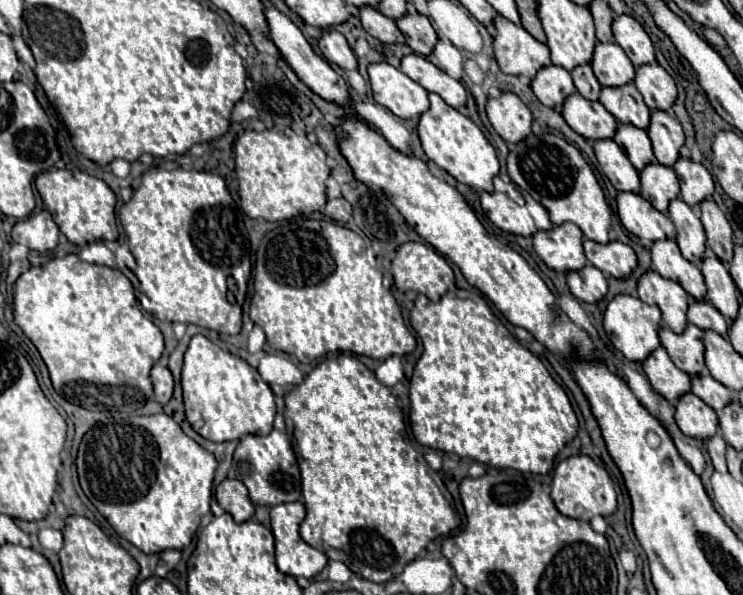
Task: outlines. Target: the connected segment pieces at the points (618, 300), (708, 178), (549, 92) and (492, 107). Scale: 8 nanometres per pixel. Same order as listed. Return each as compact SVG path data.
M618 294L608 302L608 308L604 312L604 330L608 334L608 338L612 340L612 344L628 358L634 362L642 362L644 358L648 358L658 346L658 328L660 328L660 308L656 304L646 304L636 296L628 296L628 294Z
M680 156L672 168L678 174L680 188L682 188L680 196L686 204L696 206L700 204L700 200L706 200L714 192L712 174L700 162Z
M554 64L540 68L532 78L530 86L538 96L538 100L550 108L558 108L564 102L564 98L574 92L574 82L570 78L570 72Z
M502 92L498 98L488 98L486 114L494 130L506 142L514 144L532 132L532 114L514 92Z

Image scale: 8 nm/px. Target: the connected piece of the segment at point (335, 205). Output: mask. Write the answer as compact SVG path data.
M336 198L336 200L328 200L326 204L326 212L328 218L336 220L336 222L348 222L352 216L352 206L344 200L344 198Z

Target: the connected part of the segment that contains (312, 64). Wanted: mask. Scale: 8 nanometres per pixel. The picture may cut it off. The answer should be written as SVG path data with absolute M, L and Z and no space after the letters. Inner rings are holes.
M270 4L264 6L264 16L266 16L266 22L268 22L270 40L278 46L282 58L284 58L284 60L288 62L288 66L296 72L296 76L298 76L314 94L322 96L324 100L332 100L332 102L338 102L338 104L346 106L350 94L348 94L348 86L346 86L344 78L342 78L340 74L336 74L336 72L330 68L330 64L328 64L324 58L320 58L320 56L312 50L312 46L308 44L308 40L306 40L304 34L300 32L300 28L298 28L286 14L282 14L276 6L270 6Z

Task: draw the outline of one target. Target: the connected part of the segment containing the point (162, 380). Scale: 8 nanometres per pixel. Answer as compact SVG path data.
M156 364L152 368L152 384L154 384L154 398L160 402L160 404L166 404L170 398L172 398L172 390L174 390L174 378L170 374L170 370L162 364Z

